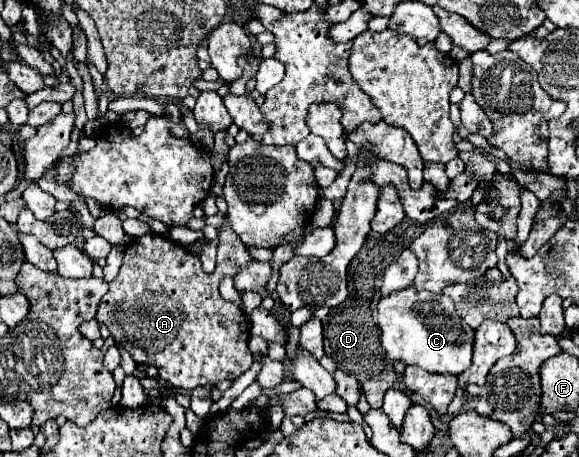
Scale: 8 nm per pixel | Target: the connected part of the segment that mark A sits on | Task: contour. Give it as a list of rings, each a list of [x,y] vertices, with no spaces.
[[[227,217],[223,221],[223,227],[219,227],[217,231],[219,231],[221,263],[217,263],[213,273],[205,273],[201,269],[201,261],[195,259],[195,255],[191,255],[189,251],[183,249],[183,245],[167,237],[149,233],[149,235],[131,239],[129,245],[125,247],[121,271],[113,279],[113,283],[109,283],[109,293],[105,293],[95,315],[95,319],[101,325],[109,327],[117,345],[121,345],[127,353],[131,353],[131,357],[137,363],[157,365],[159,377],[169,387],[175,387],[175,389],[189,391],[199,385],[215,385],[217,381],[223,381],[223,379],[233,381],[235,377],[245,373],[253,363],[253,355],[247,347],[247,339],[249,339],[247,315],[243,313],[241,307],[225,301],[219,295],[219,281],[225,275],[233,277],[241,267],[239,263],[253,261],[253,257],[243,245],[243,241],[239,241],[239,235],[227,223]]]

